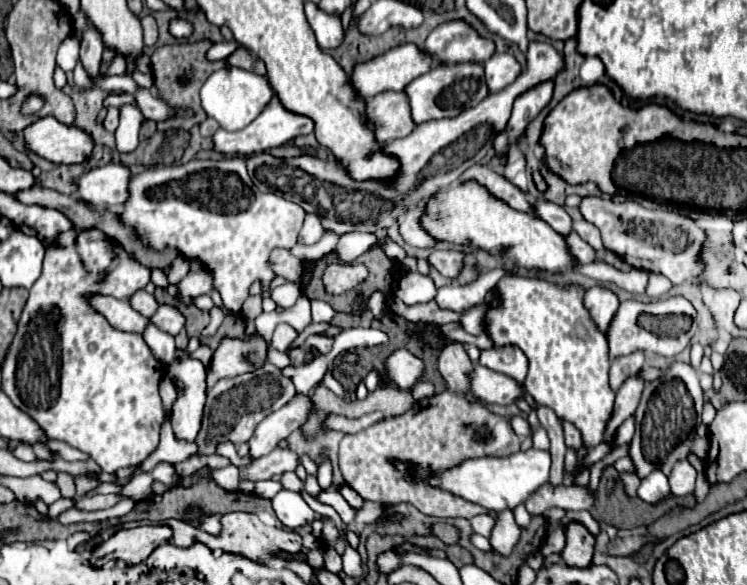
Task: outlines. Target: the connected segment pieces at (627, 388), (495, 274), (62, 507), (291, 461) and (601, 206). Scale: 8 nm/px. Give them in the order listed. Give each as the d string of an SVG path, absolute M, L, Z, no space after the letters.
M637 376L627 378L625 384L617 390L617 396L615 396L613 406L613 414L611 414L609 422L607 422L605 436L603 436L603 440L605 440L607 444L613 444L616 430L626 419L635 413L635 408L637 408L639 398L641 398L641 392L643 392L643 380L639 380Z
M503 268L483 272L477 280L461 286L459 282L453 282L449 286L443 286L437 290L435 302L439 308L447 308L453 312L467 312L479 304L485 302L487 292L505 276Z
M59 498L57 502L49 504L47 516L49 516L49 518L57 518L59 514L63 514L65 510L71 510L71 508L75 508L75 500L71 500L71 498Z
M273 450L267 456L257 458L251 466L241 468L241 478L249 480L263 480L263 478L273 478L275 474L283 474L287 470L295 470L299 464L299 456L291 450Z
M585 196L581 198L579 210L587 222L599 228L603 246L625 262L635 262L635 268L663 274L675 286L697 278L705 270L705 262L701 260L703 244L707 240L705 230L685 214L671 210L649 210L631 198L625 202L615 202L607 196Z

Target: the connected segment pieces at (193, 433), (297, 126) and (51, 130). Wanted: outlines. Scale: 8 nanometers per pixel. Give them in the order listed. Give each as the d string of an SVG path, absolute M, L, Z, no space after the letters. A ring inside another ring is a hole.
M177 348L167 372L183 384L171 414L175 436L181 440L195 440L201 430L203 406L207 398L207 366L201 360L191 358L185 348Z
M277 94L271 98L271 102L261 110L261 114L251 122L247 124L243 130L235 130L235 132L229 132L225 128L219 128L213 136L215 140L215 150L217 152L223 152L223 154L245 154L245 156L251 156L255 152L265 152L269 148L275 148L275 146L281 146L297 136L303 136L303 134L311 134L315 130L315 122L309 118L309 116L303 116L303 114L295 114L291 110L287 110Z
M49 116L25 128L25 144L55 164L83 164L95 146L91 134L79 126L65 126Z

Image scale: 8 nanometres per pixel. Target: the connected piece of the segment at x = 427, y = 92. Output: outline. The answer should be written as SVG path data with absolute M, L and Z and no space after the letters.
M461 62L461 64L441 64L429 70L429 74L423 74L421 78L415 78L405 92L411 100L411 114L417 124L429 122L429 120L441 120L441 118L453 118L457 112L467 110L471 106L477 106L483 98L489 96L489 88L485 84L485 70L483 64L473 62Z

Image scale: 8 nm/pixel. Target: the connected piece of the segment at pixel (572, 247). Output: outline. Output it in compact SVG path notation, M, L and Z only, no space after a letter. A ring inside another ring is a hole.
M575 232L563 234L563 238L567 244L567 250L571 252L571 256L577 256L579 262L593 262L595 260L595 250L587 242L583 242Z

